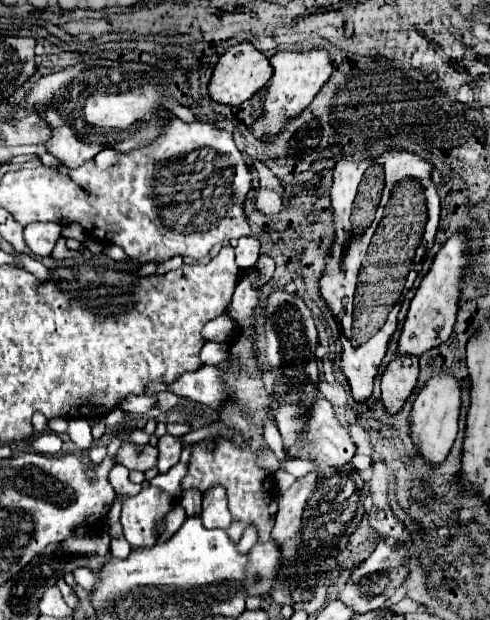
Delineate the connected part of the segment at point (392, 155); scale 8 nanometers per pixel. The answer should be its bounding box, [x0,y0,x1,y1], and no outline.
[371,150,441,228]

